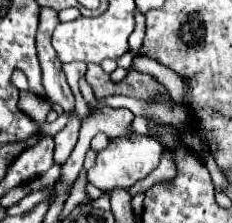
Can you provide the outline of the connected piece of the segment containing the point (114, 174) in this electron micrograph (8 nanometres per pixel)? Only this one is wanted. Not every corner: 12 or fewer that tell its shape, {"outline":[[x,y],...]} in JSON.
{"outline":[[139,133],[111,139],[87,179],[127,189],[159,165],[161,143]]}

